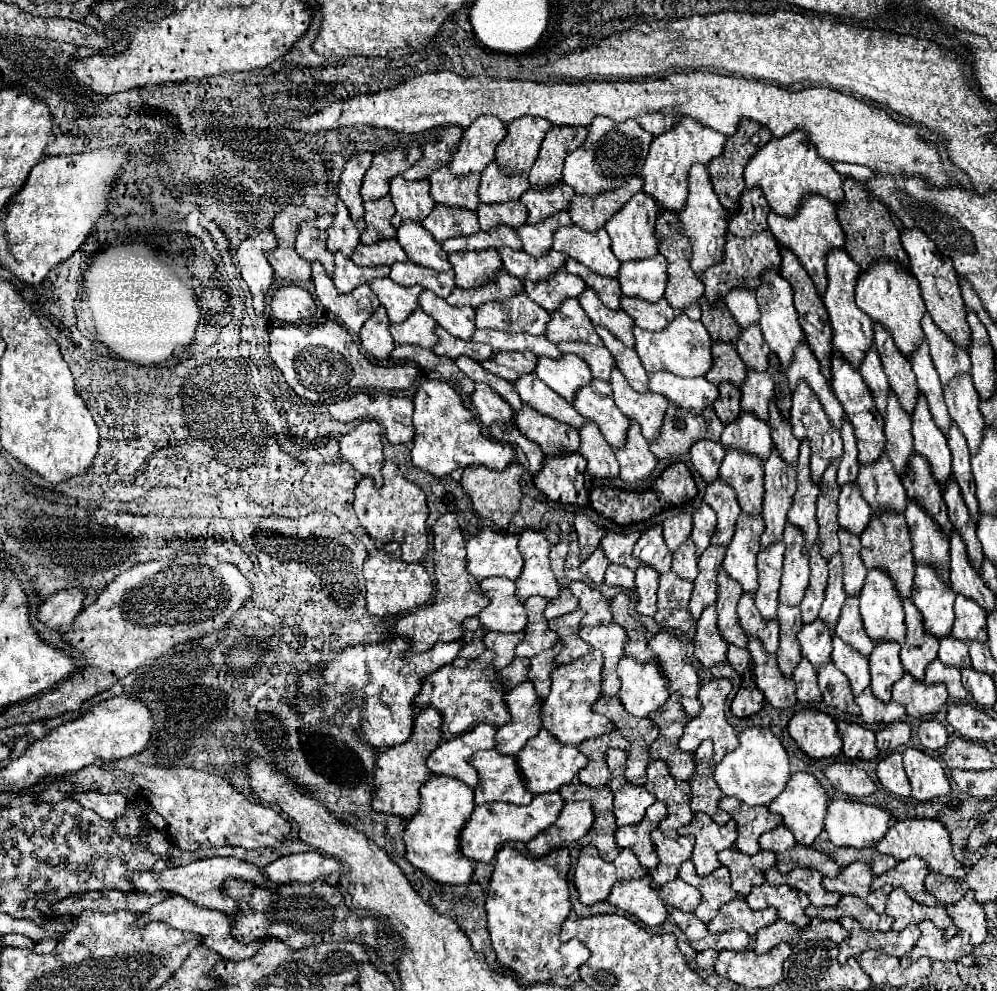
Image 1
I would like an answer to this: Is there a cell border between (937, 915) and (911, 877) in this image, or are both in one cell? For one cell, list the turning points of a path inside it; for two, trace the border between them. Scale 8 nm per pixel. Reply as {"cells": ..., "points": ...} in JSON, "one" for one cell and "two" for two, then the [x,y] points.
{"cells":"two","points":[[893,887],[903,888],[904,893],[907,893],[916,903],[925,906],[936,905]]}

